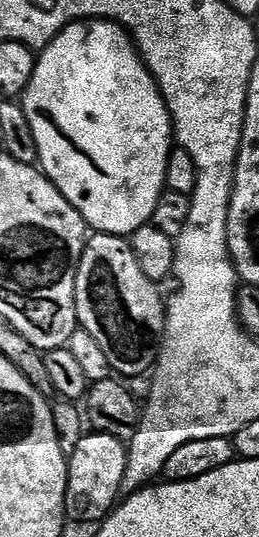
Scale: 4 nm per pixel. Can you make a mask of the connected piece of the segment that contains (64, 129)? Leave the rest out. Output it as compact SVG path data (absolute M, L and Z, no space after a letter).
M101 18L69 24L51 44L41 49L34 66L34 73L20 97L20 103L26 112L28 126L32 126L32 134L36 138L38 164L42 171L60 190L60 194L64 194L64 198L68 198L71 206L86 219L87 225L94 232L106 232L109 236L129 238L133 232L140 230L140 226L153 221L156 202L160 202L160 194L166 188L166 167L172 147L172 121L170 112L166 108L166 100L154 80L154 75L147 70L142 55L138 53L138 45L121 24Z

